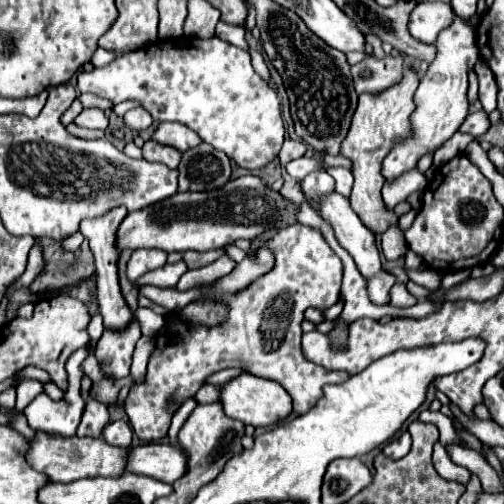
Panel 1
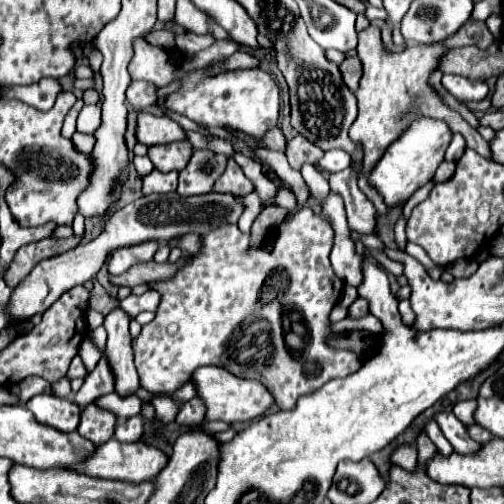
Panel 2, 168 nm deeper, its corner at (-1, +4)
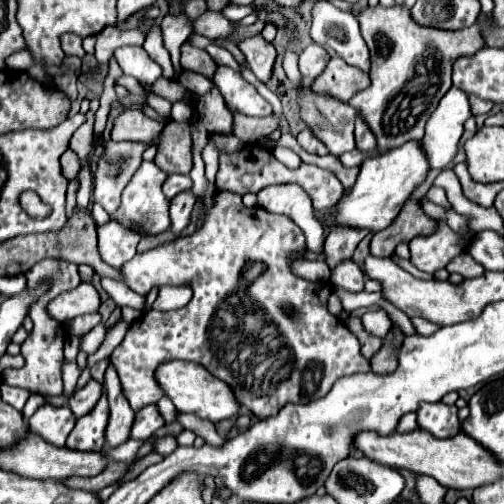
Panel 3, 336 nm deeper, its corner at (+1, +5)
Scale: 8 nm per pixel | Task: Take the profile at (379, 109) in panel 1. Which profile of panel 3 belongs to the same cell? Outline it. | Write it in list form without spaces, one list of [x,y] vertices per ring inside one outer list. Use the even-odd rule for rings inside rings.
[[[401,6],[391,8],[363,8],[357,16],[363,40],[371,50],[371,86],[357,92],[349,104],[357,108],[361,118],[369,122],[373,134],[377,138],[377,150],[385,152],[389,148],[397,148],[409,140],[423,138],[425,122],[437,108],[439,98],[451,88],[451,66],[459,56],[475,54],[483,48],[483,38],[479,34],[479,26],[473,24],[465,30],[437,30],[423,28],[415,24],[409,16],[409,10]],[[435,54],[435,64],[431,68],[419,58],[429,58]]]

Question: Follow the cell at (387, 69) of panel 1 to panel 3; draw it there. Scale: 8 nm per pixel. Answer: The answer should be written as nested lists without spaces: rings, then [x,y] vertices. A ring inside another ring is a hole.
[[[331,56],[327,68],[321,72],[317,82],[313,82],[313,90],[331,94],[341,102],[347,102],[355,92],[370,85],[369,75],[355,66],[349,66],[339,56]]]

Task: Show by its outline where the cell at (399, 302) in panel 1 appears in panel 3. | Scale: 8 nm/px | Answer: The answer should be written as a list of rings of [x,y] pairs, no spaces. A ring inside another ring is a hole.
[[[411,318],[411,322],[413,322],[415,330],[417,330],[419,334],[423,334],[423,336],[429,336],[429,334],[433,334],[433,332],[439,328],[437,324],[431,324],[431,322],[425,320],[425,318]]]

